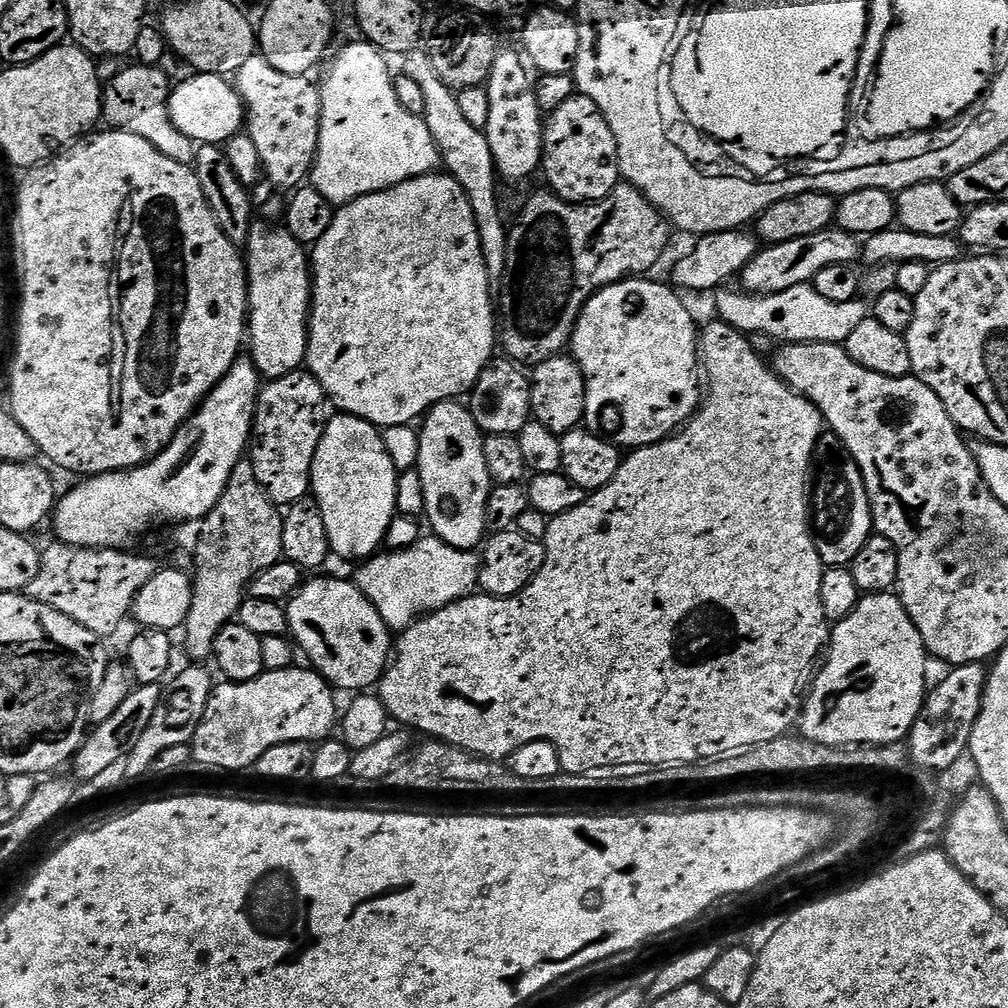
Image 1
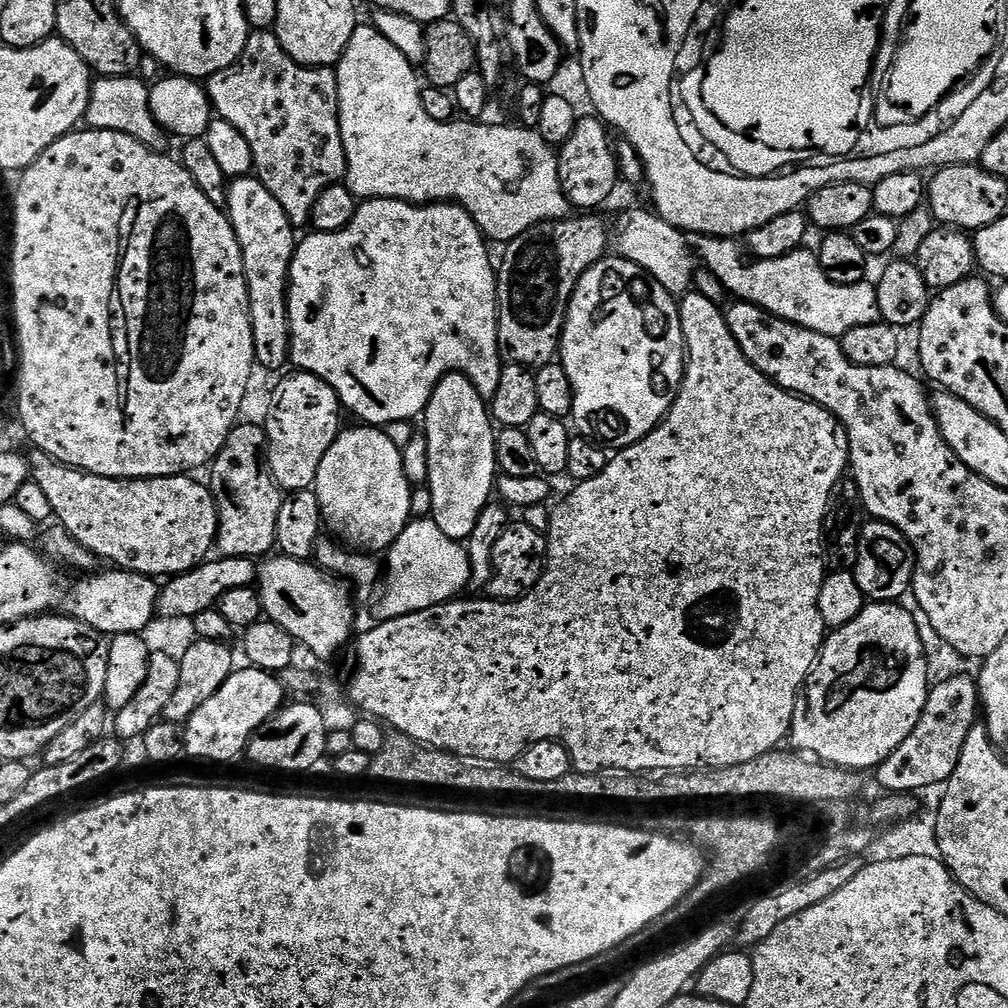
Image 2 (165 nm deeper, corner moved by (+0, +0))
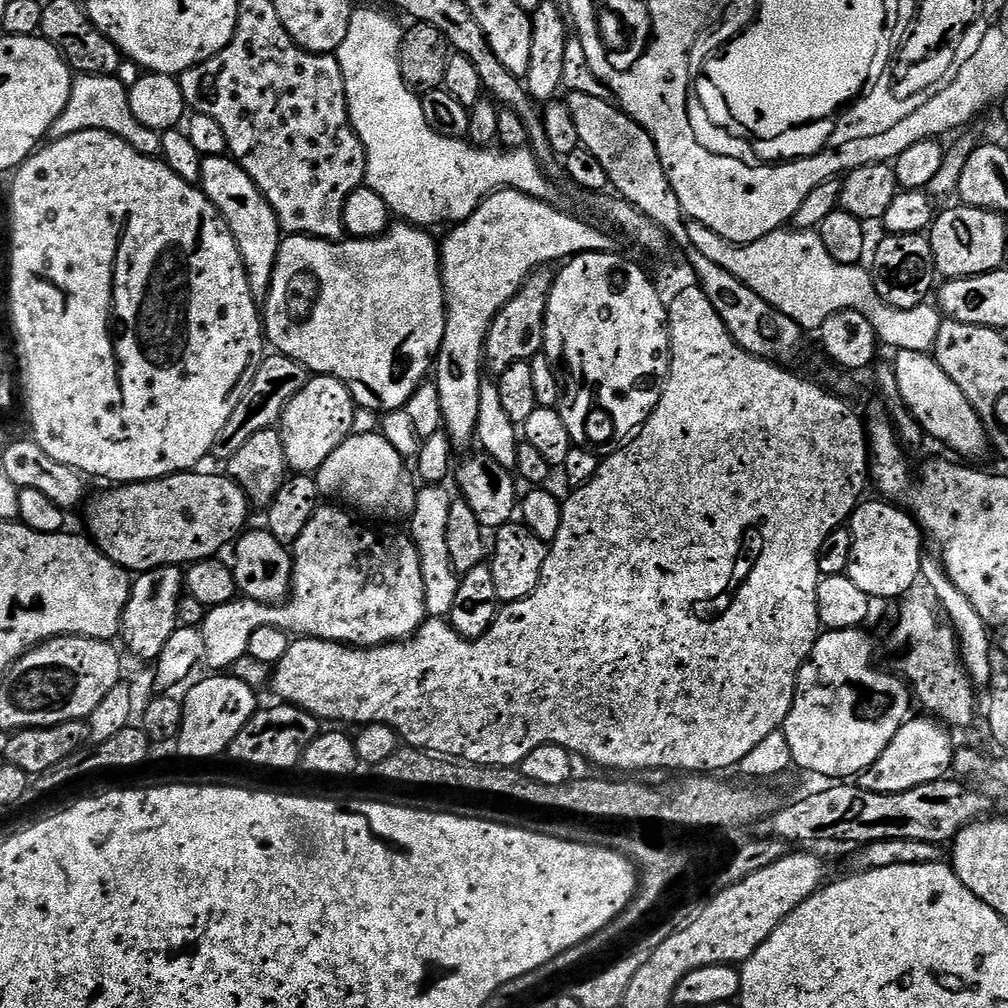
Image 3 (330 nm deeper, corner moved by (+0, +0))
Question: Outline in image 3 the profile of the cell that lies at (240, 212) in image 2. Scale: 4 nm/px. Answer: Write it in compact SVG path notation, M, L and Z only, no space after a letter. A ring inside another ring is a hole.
M204 156L199 187L228 224L230 234L242 254L252 297L258 302L264 302L267 301L268 291L272 285L272 275L280 249L280 223L274 210L258 190L258 186L254 186L250 174L246 174L246 170L242 170L242 166L235 160L224 156Z

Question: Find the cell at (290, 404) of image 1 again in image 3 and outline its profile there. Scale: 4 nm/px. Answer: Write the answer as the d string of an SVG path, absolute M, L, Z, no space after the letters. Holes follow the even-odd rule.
M313 375L308 384L286 406L278 421L282 450L289 469L296 474L314 474L342 446L342 442L353 435L358 405L350 390L333 376Z

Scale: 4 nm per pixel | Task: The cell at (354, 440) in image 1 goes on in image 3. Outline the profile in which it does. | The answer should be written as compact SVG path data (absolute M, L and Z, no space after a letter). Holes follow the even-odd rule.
M374 430L374 432L364 432L361 436L359 434L349 436L342 442L342 446L338 446L338 450L334 450L334 454L330 454L330 458L326 458L326 462L322 462L322 466L314 475L321 497L328 499L329 496L332 499L329 501L339 502L352 510L361 508L364 512L373 512L376 516L396 520L399 516L411 517L412 512L416 509L418 488L417 485L412 485L414 476L410 468L410 473L408 473L407 466L409 468L406 460L398 454L398 451L394 450L394 446L379 431Z

